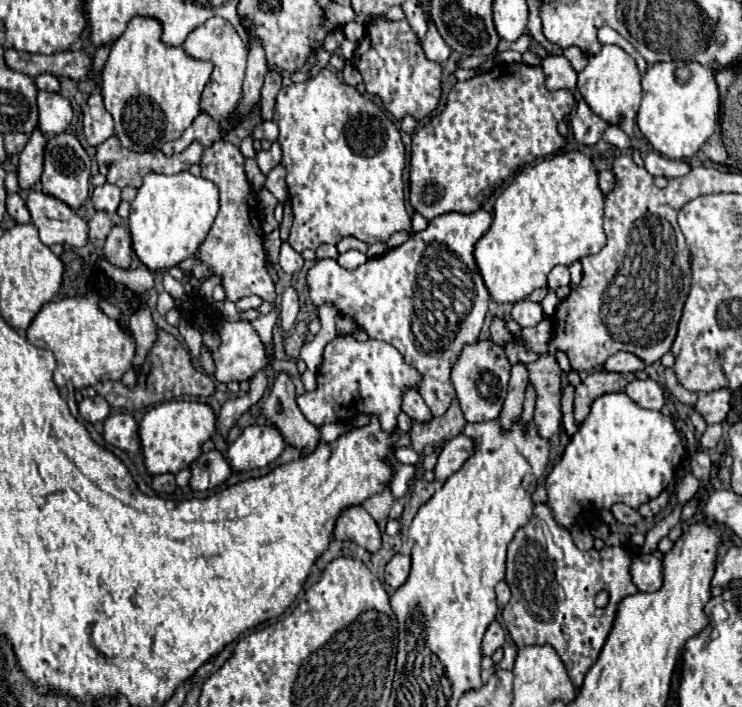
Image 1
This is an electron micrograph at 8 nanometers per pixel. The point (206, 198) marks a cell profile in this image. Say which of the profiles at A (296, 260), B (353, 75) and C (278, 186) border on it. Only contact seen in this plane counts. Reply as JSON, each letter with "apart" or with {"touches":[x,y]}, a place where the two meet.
{"A":"apart","B":"apart","C":"apart"}

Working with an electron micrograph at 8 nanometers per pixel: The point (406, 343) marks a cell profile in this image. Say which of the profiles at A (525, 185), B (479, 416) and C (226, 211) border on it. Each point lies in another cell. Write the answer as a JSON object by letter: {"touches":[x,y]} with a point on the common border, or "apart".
{"A":{"touches":[476,262]},"B":{"touches":[454,364]},"C":"apart"}

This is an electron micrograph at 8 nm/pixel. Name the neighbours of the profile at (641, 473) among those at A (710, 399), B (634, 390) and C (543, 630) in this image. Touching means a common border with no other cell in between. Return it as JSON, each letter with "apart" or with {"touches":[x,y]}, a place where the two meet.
{"A":"apart","B":{"touches":[638,404]},"C":{"touches":[555,519]}}

